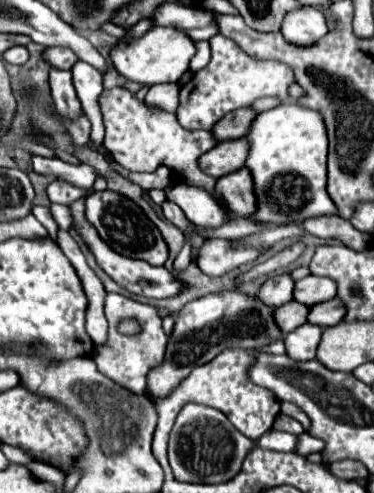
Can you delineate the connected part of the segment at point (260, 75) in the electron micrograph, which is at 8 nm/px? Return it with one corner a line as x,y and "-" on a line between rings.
218,34
210,40
212,60
206,68
196,72
188,84
180,90
178,122
186,130
212,130
214,124
228,112
250,106
262,96
280,96
284,102
288,96
288,86
294,82
294,72
284,62
258,60
248,56
234,40

